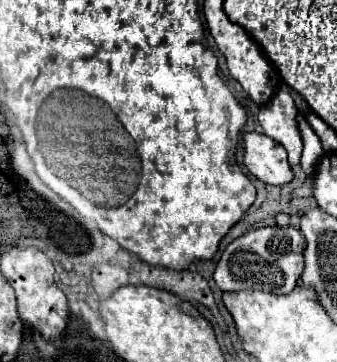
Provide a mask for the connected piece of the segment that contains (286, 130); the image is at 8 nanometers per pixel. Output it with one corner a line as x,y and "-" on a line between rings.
280,86
270,104
264,104
258,114
258,122
264,128
264,134
280,142
288,150
290,166
300,164
302,156
302,136
298,130
298,108
288,92
288,86

